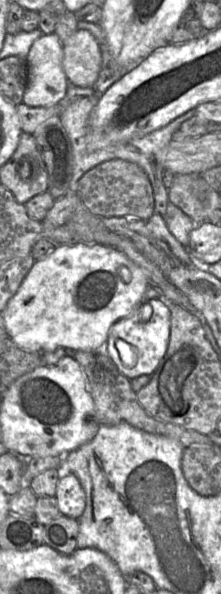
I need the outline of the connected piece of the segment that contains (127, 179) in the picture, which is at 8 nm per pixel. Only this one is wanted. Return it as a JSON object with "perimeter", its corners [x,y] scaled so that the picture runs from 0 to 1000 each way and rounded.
{"perimeter":[[[511,268],[425,279],[348,308],[348,327],[389,350],[452,365],[629,365],[670,370],[697,359],[692,320],[656,288],[615,274]]]}

